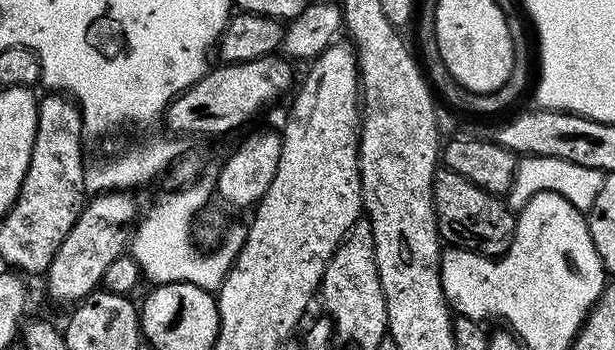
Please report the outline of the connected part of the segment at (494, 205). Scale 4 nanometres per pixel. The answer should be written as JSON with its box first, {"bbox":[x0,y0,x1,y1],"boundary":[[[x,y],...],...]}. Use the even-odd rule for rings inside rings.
{"bbox":[433,167,517,259],"boundary":[[[441,167],[434,173],[433,209],[437,213],[437,229],[446,246],[470,249],[472,253],[496,259],[508,251],[515,239],[517,213],[498,194],[488,193],[453,169]]]}

